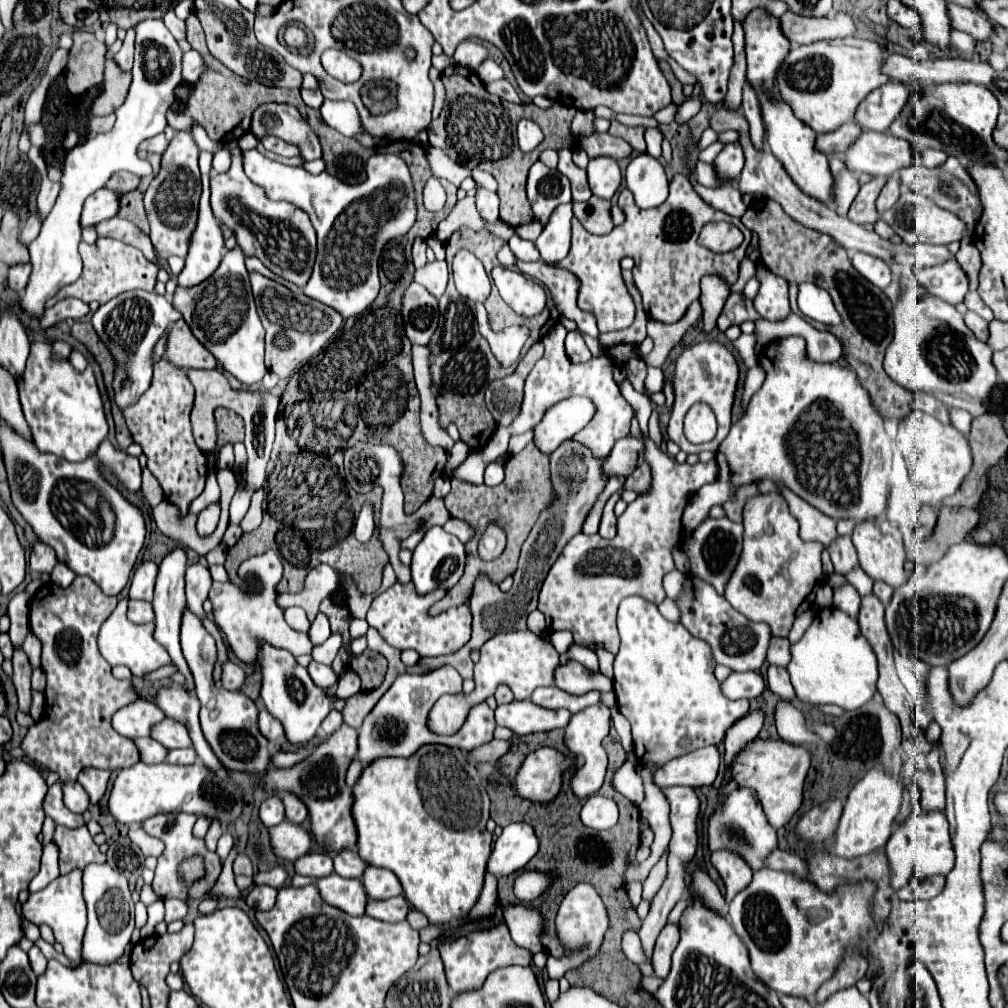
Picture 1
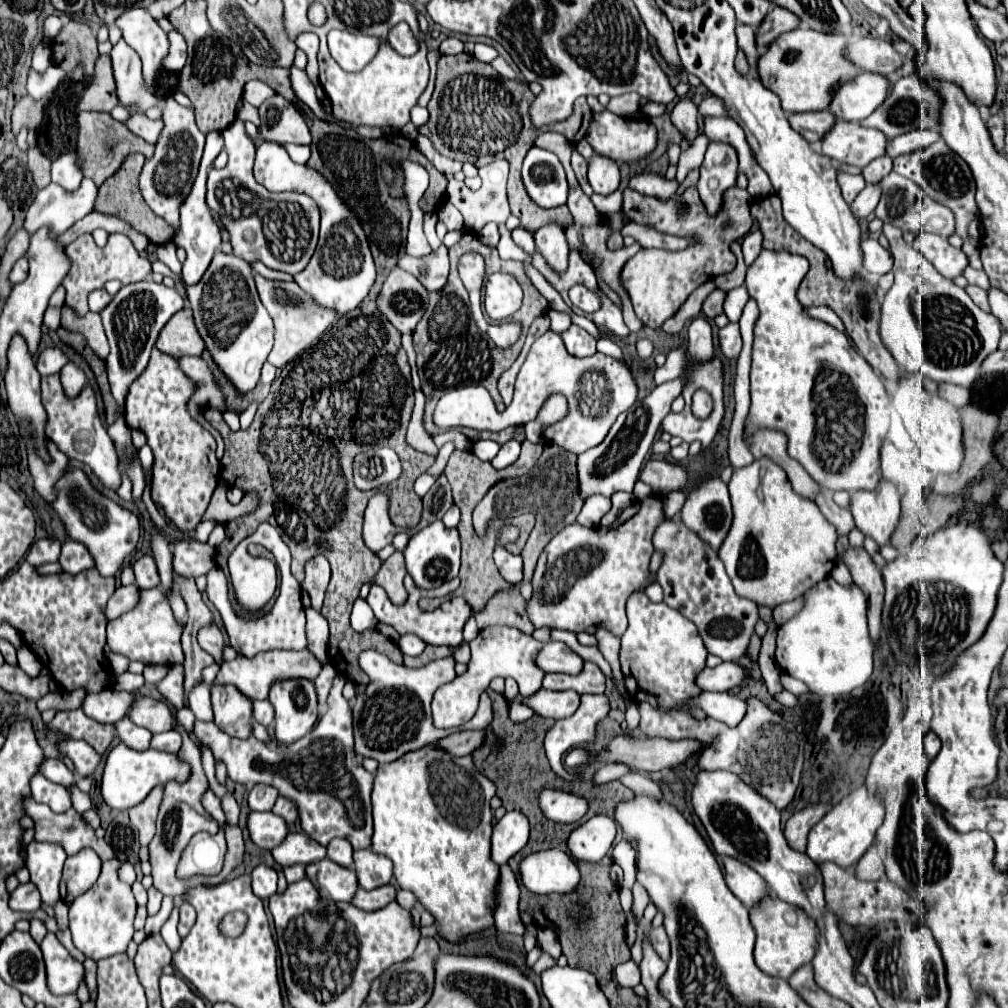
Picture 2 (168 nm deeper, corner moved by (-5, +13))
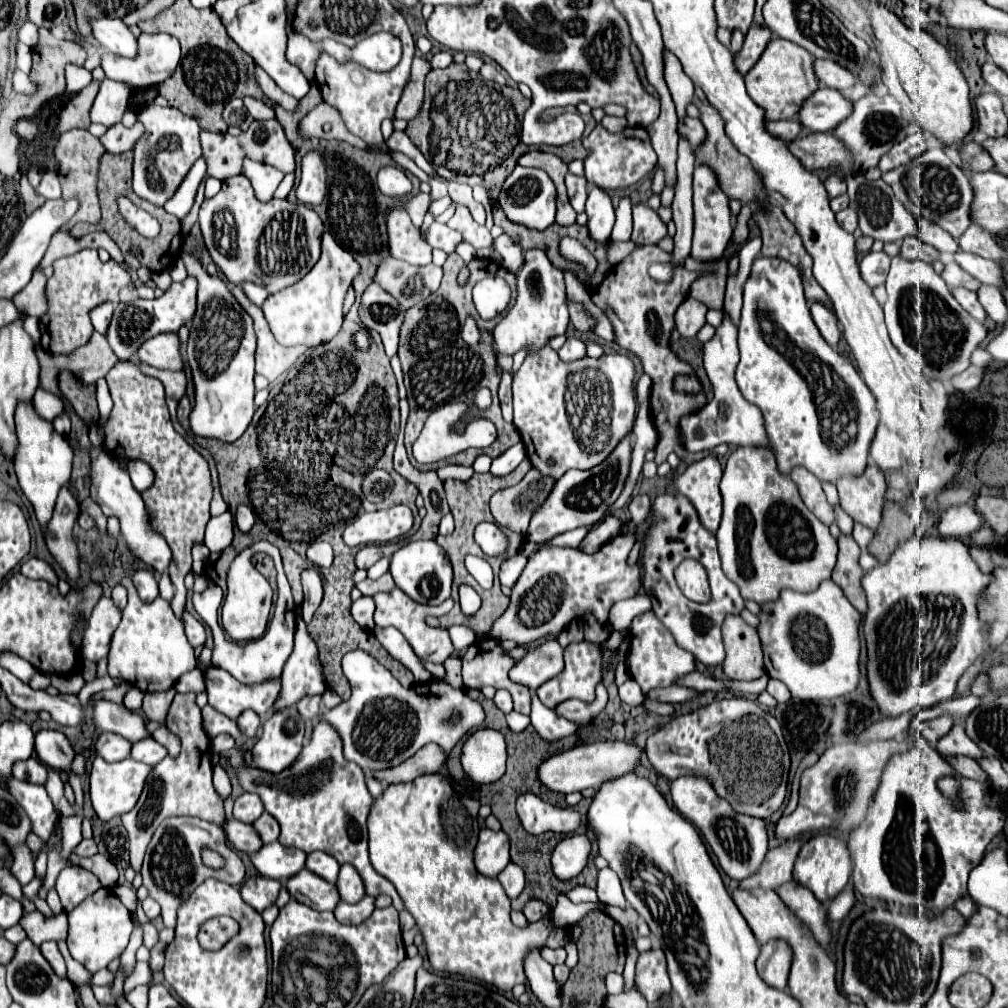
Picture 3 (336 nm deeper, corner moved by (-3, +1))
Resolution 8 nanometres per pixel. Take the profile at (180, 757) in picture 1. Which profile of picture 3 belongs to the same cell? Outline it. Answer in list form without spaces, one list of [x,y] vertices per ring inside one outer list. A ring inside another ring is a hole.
[[[148,737],[148,739],[142,739],[132,745],[130,757],[136,761],[142,761],[142,763],[148,763],[148,765],[158,765],[166,755],[168,755],[168,751],[164,749],[164,745],[160,745],[152,737]]]

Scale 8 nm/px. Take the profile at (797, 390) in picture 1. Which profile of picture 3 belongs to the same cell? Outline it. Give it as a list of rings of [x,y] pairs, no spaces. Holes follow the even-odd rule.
[[[760,257],[754,261],[752,273],[744,285],[744,307],[738,329],[740,363],[736,369],[736,383],[744,399],[754,403],[764,415],[780,473],[790,475],[794,467],[804,467],[820,481],[828,483],[836,483],[844,475],[856,477],[864,473],[878,427],[876,399],[856,367],[820,337],[804,299],[800,271],[794,265],[776,257]]]

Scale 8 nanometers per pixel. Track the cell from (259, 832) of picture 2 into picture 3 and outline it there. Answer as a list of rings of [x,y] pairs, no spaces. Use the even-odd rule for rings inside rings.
[[[228,819],[224,825],[228,841],[234,845],[234,849],[244,851],[244,853],[256,853],[264,843],[258,835],[256,829],[252,829],[250,823],[242,823],[238,819]]]

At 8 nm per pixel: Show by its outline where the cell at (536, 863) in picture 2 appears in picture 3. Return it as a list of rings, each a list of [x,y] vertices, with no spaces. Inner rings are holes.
[[[442,773],[424,775],[410,783],[388,785],[384,793],[374,801],[368,815],[370,861],[374,869],[396,887],[398,895],[404,901],[404,907],[416,919],[416,925],[420,927],[426,941],[430,965],[436,973],[458,973],[466,980],[486,981],[504,991],[510,991],[516,983],[526,983],[524,957],[530,953],[530,949],[544,946],[550,931],[578,923],[588,911],[596,909],[598,905],[576,905],[566,897],[566,893],[558,893],[558,903],[544,919],[528,925],[526,929],[516,927],[510,921],[510,899],[506,899],[506,893],[498,879],[484,877],[476,871],[474,865],[474,847],[480,833],[478,809],[480,801],[456,793],[452,789],[450,777]]]

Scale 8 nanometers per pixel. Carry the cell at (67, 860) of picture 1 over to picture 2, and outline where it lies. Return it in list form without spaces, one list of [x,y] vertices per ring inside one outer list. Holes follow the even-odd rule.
[[[32,797],[22,799],[22,809],[24,815],[34,821],[34,841],[60,841],[68,855],[76,855],[80,849],[90,847],[102,861],[116,857],[114,849],[104,839],[98,839],[94,829],[88,827],[74,809],[50,813],[48,805],[36,803]]]

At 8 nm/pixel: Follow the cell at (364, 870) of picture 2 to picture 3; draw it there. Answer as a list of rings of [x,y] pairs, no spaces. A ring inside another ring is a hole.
[[[342,865],[340,867],[340,877],[336,881],[336,887],[340,891],[342,901],[346,903],[356,903],[364,895],[364,881],[360,881],[360,873],[356,873],[356,867],[352,865]]]

